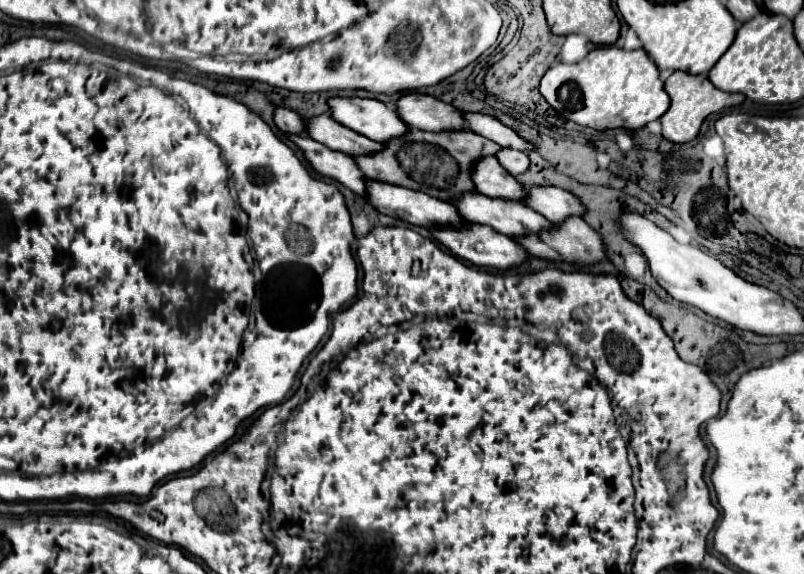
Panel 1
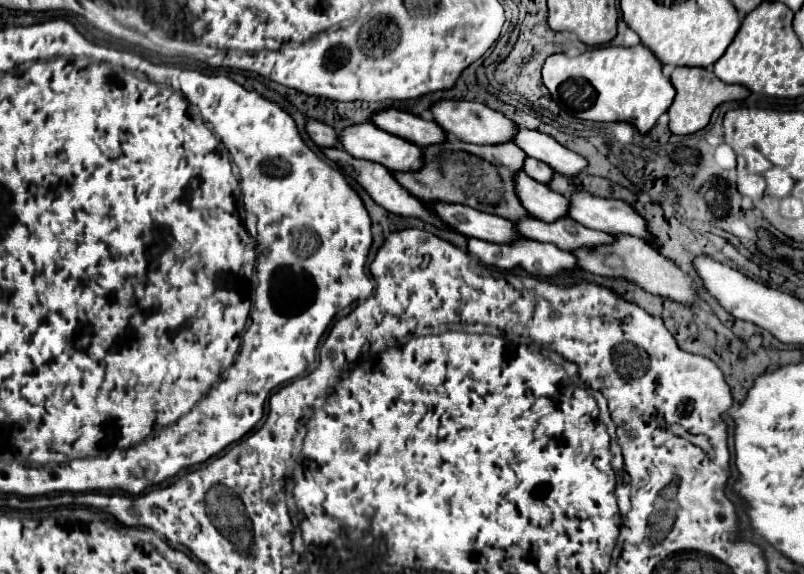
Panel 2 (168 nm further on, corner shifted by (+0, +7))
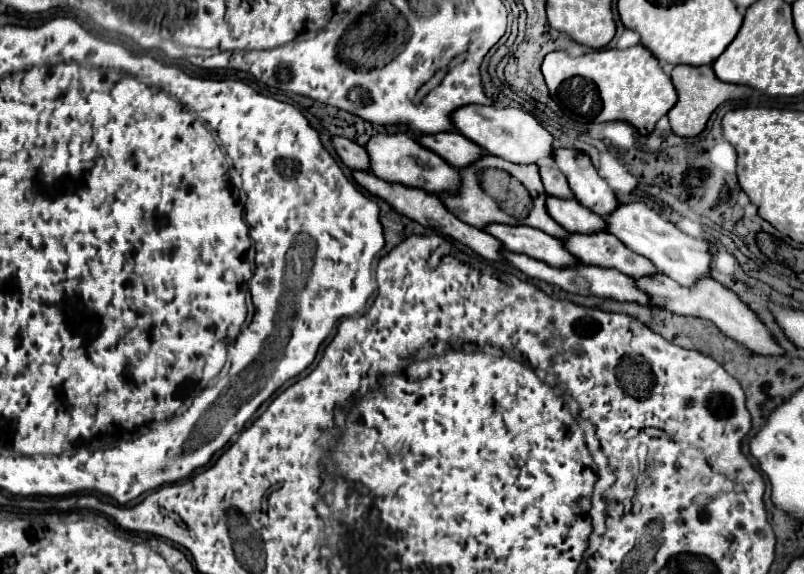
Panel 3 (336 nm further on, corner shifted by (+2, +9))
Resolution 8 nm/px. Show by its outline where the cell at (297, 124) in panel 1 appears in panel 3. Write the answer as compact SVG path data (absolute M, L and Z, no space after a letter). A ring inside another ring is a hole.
M332 138L334 148L338 152L338 156L342 158L342 162L352 168L352 170L364 170L370 172L370 156L364 148L360 148L356 142L348 140L348 138Z

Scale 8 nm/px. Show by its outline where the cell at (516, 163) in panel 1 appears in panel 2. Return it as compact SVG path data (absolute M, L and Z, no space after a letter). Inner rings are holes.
M526 156L526 160L524 160L524 172L526 172L530 178L546 184L546 180L550 180L550 176L552 176L554 170L552 170L548 164L542 164L540 160L534 160L534 158Z

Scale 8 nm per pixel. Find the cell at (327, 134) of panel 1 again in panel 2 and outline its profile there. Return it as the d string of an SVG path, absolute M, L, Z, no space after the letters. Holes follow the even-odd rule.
M350 124L342 128L338 142L348 154L378 162L388 170L414 170L422 166L420 146L392 136L374 124Z

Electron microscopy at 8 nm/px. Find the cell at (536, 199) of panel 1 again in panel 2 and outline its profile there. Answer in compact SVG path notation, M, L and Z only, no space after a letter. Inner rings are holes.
M574 190L566 196L570 200L568 216L586 228L602 230L608 234L630 234L650 240L646 222L622 200L608 200L584 190Z

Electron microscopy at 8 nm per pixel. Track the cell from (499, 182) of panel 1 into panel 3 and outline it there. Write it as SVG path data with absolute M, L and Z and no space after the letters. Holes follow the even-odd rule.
M550 196L548 214L560 226L564 226L568 232L574 232L574 234L596 234L596 232L604 232L608 228L606 220L602 216L580 206L580 202L576 202L576 198L560 200L560 198Z

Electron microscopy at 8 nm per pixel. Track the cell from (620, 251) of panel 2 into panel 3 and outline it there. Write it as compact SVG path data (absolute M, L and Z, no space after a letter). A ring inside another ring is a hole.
M656 274L652 278L640 278L636 282L640 282L640 286L644 286L644 290L652 290L652 294L656 294L656 298L658 296L668 298L670 312L712 320L724 336L732 338L734 342L742 344L744 348L748 348L756 354L762 354L762 356L784 356L786 354L786 350L776 342L776 338L770 334L768 326L756 316L756 312L752 312L748 308L748 304L744 304L738 298L738 294L734 294L730 288L726 288L724 284L720 284L712 278L704 278L704 282L698 282L694 288L684 288L676 280L672 280L664 274Z

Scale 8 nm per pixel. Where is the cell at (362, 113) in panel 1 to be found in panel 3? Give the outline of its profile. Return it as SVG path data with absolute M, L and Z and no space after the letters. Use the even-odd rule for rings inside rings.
M440 132L434 136L432 134L420 136L420 142L422 146L440 154L444 160L448 160L448 164L452 164L458 170L478 162L486 154L478 144L474 144L472 140L464 138L458 132Z

